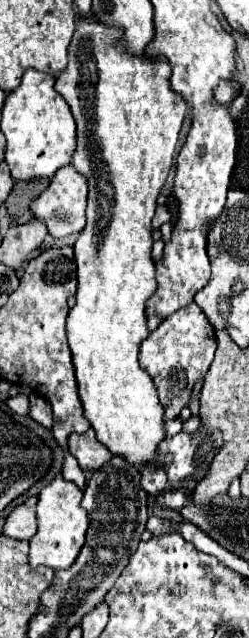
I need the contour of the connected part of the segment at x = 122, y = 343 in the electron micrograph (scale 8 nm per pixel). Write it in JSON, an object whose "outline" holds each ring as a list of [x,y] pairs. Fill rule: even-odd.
{"outline":[[[78,19],[68,49],[68,67],[56,79],[56,91],[68,101],[78,129],[72,167],[88,181],[88,223],[74,243],[74,259],[78,265],[76,307],[68,313],[66,329],[84,415],[96,429],[98,441],[102,441],[114,455],[126,457],[136,467],[146,461],[162,467],[164,461],[156,453],[156,445],[164,439],[164,407],[158,401],[150,375],[138,365],[138,349],[148,337],[146,301],[156,291],[156,271],[150,259],[154,243],[152,217],[156,211],[156,199],[172,167],[174,147],[188,107],[176,93],[172,93],[168,81],[170,67],[164,59],[150,61],[132,57],[114,45],[116,37],[120,37],[116,29],[108,29],[96,19]],[[94,159],[98,159],[102,167],[96,167]]]}

